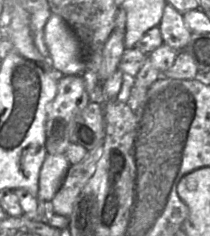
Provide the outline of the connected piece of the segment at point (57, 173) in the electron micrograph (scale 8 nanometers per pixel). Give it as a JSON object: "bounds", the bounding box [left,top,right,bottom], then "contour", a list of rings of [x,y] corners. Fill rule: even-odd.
{"bounds":[38,154,71,203],"contour":[[[65,154],[47,155],[39,177],[38,200],[51,203],[61,188],[71,164]]]}

